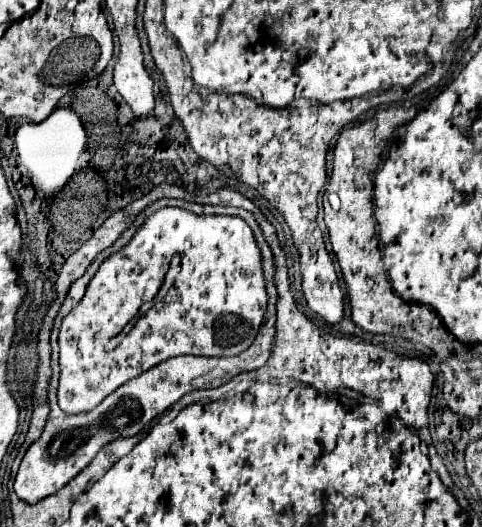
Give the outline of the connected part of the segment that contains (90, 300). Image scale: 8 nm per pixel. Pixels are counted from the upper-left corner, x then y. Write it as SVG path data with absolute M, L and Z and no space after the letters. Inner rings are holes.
M163 208L145 220L141 230L121 252L113 254L101 264L99 272L89 282L83 300L63 318L59 332L59 346L61 346L59 406L63 412L69 414L79 414L89 408L95 408L105 396L109 396L121 384L173 356L241 354L255 340L259 326L263 324L265 306L267 306L267 292L261 268L261 254L251 228L241 218L197 216L181 208ZM175 252L181 254L181 270L175 278L173 288L165 296L164 304L157 304L145 316L141 316L137 324L129 330L129 334L123 338L123 342L117 348L107 350L105 346L109 344L109 340L117 336L137 316L141 308L137 292L151 294L151 290L153 292L161 290L163 278L169 270L169 262ZM89 368L121 368L121 370L89 370Z

